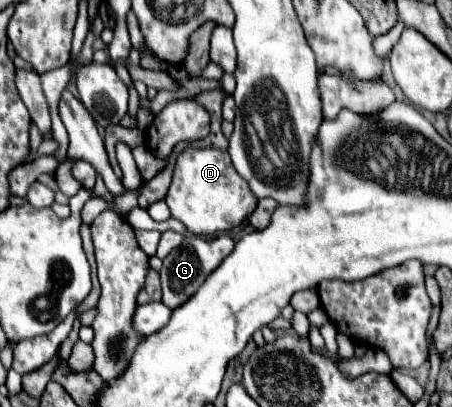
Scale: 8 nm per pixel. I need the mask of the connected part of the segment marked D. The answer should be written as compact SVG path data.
M186 149L178 155L172 185L166 195L172 217L182 221L190 233L212 235L240 225L256 207L248 183L234 171L230 155L218 149Z

